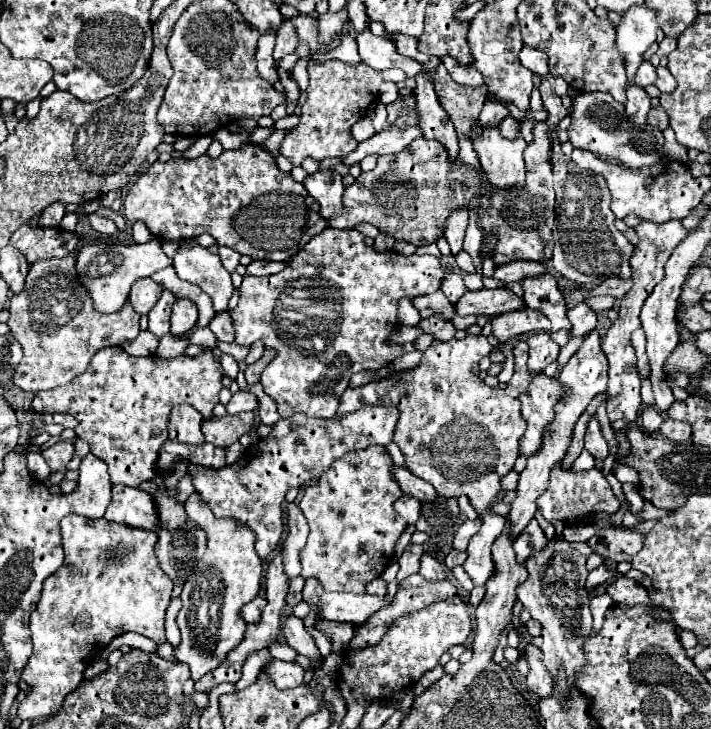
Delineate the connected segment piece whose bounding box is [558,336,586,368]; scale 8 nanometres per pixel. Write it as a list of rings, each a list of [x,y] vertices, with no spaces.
[[[582,336],[582,338],[574,338],[574,340],[570,340],[566,346],[560,348],[560,356],[558,356],[558,364],[560,364],[560,368],[562,368],[562,366],[568,362],[568,358],[578,350],[578,344],[584,342],[584,338],[586,338],[586,336]]]

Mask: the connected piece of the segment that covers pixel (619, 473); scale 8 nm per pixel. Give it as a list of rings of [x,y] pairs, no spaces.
[[[620,466],[618,470],[614,470],[614,474],[616,474],[616,478],[624,484],[624,482],[630,482],[630,484],[634,484],[634,486],[638,486],[640,484],[640,474],[638,474],[638,470],[634,470],[632,466]]]

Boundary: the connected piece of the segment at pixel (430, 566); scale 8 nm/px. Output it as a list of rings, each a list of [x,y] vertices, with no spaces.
[[[430,554],[422,556],[422,566],[420,566],[420,574],[430,580],[430,582],[438,582],[438,580],[446,580],[446,572],[444,566]]]

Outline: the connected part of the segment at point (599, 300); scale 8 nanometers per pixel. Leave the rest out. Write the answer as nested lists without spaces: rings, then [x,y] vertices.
[[[592,296],[592,298],[586,298],[584,300],[594,312],[600,312],[600,310],[610,310],[614,304],[616,304],[616,300],[614,298],[610,298],[610,296]]]

